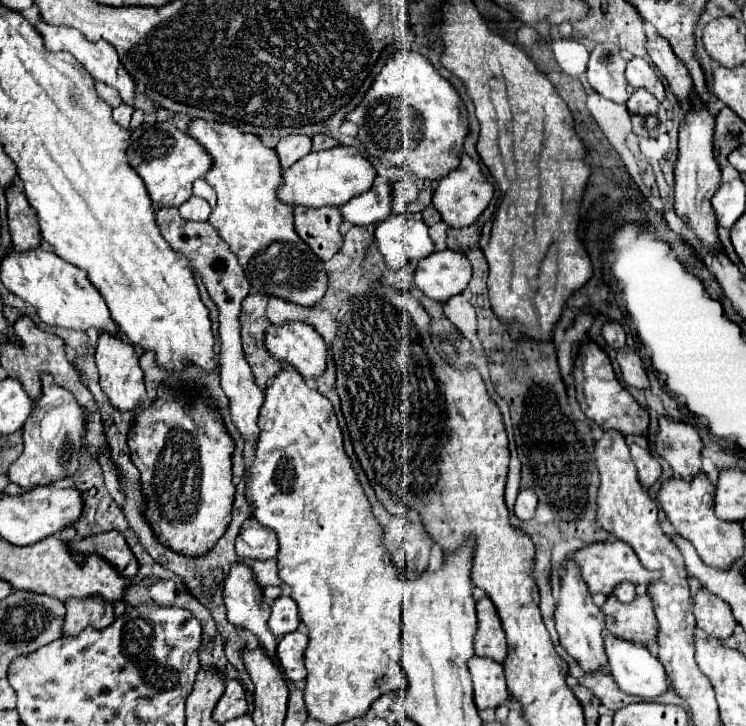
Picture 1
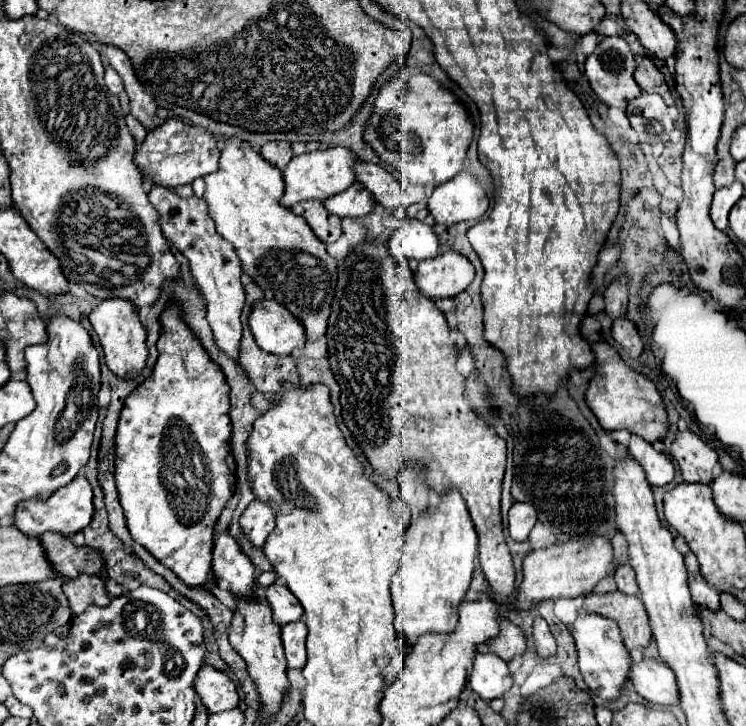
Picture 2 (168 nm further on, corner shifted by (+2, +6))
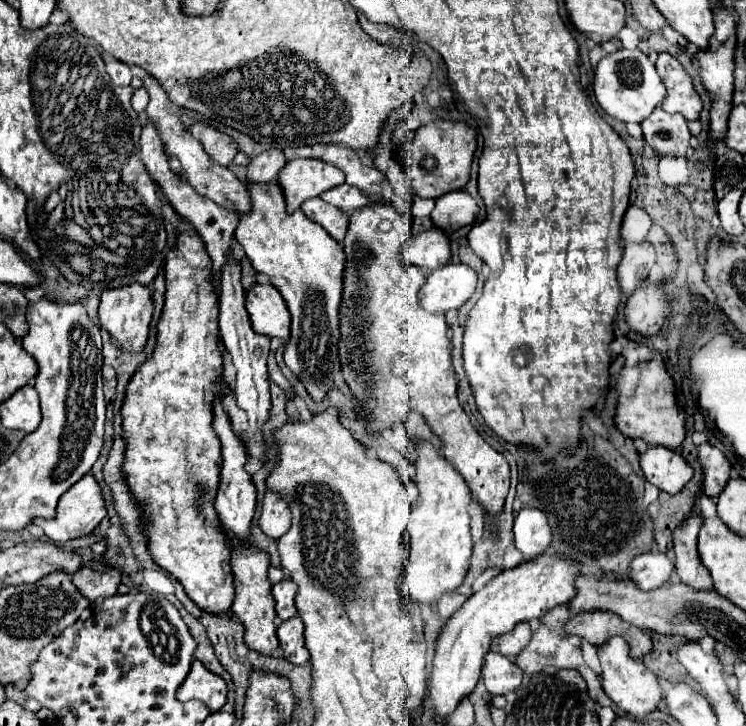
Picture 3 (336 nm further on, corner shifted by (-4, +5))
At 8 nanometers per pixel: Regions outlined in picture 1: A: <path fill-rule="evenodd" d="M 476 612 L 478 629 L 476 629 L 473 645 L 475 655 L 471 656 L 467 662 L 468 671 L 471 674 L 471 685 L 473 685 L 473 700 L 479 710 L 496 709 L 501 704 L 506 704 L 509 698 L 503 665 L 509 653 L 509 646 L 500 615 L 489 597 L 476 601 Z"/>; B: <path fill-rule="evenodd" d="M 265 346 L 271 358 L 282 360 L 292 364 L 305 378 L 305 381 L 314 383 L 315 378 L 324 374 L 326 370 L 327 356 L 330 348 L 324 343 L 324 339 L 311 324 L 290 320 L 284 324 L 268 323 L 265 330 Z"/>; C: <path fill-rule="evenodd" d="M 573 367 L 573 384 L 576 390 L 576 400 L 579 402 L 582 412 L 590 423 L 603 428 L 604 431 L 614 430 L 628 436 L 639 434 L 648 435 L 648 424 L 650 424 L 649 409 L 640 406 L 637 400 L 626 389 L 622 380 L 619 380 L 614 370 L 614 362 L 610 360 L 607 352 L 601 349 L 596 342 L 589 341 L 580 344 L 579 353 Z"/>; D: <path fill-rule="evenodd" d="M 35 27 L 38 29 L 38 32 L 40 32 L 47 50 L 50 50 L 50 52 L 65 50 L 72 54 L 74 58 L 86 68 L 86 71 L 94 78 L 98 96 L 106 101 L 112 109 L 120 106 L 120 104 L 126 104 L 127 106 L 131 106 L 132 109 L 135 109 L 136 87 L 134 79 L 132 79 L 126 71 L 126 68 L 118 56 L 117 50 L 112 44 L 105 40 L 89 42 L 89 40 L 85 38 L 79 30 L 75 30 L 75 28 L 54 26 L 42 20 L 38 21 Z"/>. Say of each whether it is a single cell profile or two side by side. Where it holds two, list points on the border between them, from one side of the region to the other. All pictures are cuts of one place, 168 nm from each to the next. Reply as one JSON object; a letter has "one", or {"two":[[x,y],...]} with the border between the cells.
{"A":{"two":[[475,655],[490,657],[502,663]]},"B":"one","C":"one","D":{"two":[[95,81],[100,80],[113,87],[123,103]]}}

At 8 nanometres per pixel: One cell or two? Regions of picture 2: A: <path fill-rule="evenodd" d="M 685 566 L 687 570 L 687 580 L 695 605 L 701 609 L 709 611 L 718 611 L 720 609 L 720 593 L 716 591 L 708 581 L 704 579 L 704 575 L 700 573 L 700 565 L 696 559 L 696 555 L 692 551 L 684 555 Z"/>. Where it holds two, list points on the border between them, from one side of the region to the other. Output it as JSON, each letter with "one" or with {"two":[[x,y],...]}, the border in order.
{"A":"one"}

